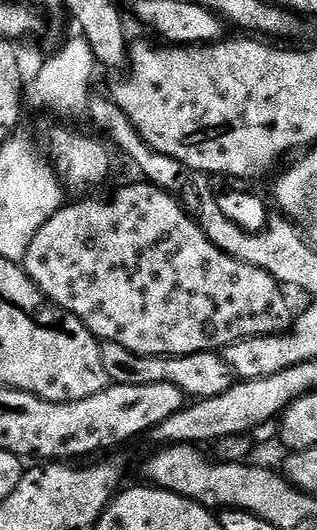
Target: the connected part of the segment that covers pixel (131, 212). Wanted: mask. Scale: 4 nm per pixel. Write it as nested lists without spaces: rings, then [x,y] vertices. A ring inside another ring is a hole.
[[[146,180],[138,181],[131,183],[130,186],[119,187],[110,198],[89,198],[86,202],[75,203],[74,206],[66,204],[55,212],[55,216],[51,216],[51,220],[43,224],[43,228],[39,228],[39,232],[35,232],[31,240],[31,248],[27,248],[23,269],[29,279],[43,291],[46,298],[67,313],[76,316],[101,342],[114,342],[124,350],[129,350],[136,355],[144,355],[145,358],[160,359],[162,356],[217,352],[240,338],[286,333],[293,324],[295,314],[294,311],[289,311],[289,302],[285,299],[286,291],[282,284],[265,270],[241,262],[221,251],[202,232],[196,219],[185,211],[185,207],[170,191],[154,186]]]

